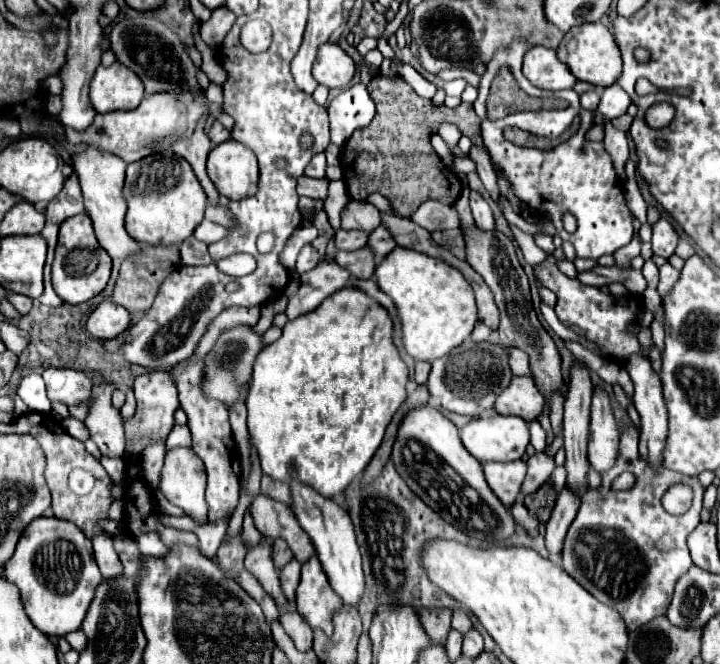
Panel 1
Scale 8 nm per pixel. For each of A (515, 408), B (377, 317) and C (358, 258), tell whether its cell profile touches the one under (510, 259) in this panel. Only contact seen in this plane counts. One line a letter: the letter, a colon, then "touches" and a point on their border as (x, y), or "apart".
A: touches (538, 388)
B: apart
C: apart

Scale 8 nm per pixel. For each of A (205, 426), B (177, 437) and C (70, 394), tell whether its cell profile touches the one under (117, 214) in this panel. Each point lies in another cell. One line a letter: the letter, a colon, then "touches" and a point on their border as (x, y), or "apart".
A: apart
B: apart
C: apart

